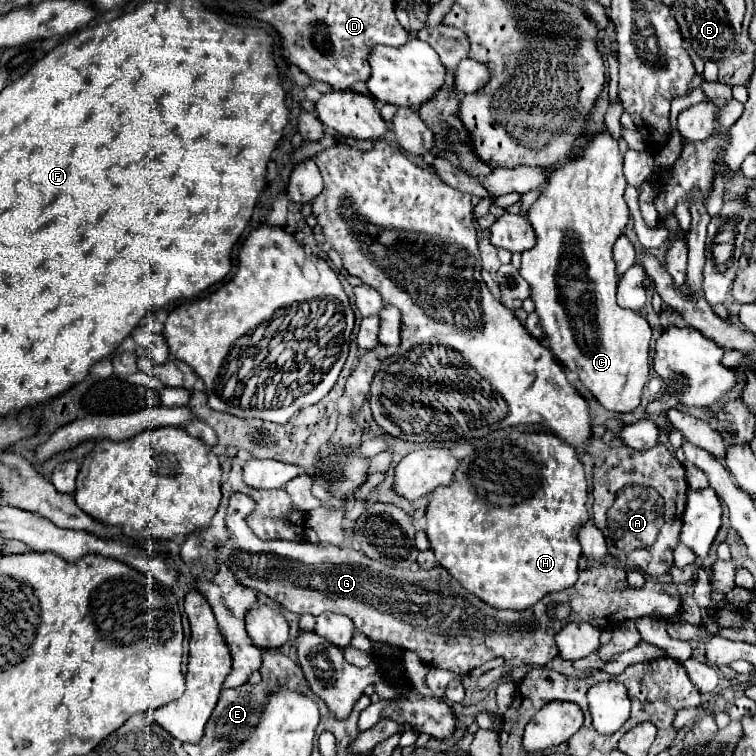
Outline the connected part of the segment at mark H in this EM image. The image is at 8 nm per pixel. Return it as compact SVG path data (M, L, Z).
M532 432L518 438L500 438L476 448L454 476L454 484L438 486L426 510L430 548L470 594L502 610L526 610L550 592L566 590L578 580L578 532L588 522L588 492L584 466L576 450L550 432Z

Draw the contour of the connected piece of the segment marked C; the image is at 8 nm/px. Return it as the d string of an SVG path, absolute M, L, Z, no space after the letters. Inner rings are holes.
M608 132L596 134L578 158L558 166L550 174L548 186L530 206L528 220L536 232L536 246L522 252L520 266L520 276L530 284L530 298L540 316L550 350L568 370L576 370L580 382L606 410L612 412L632 412L640 404L640 394L650 374L648 352L652 328L640 314L616 304L618 276L612 248L630 218L624 202L624 188L626 178L622 172L622 156L618 154L618 142Z

